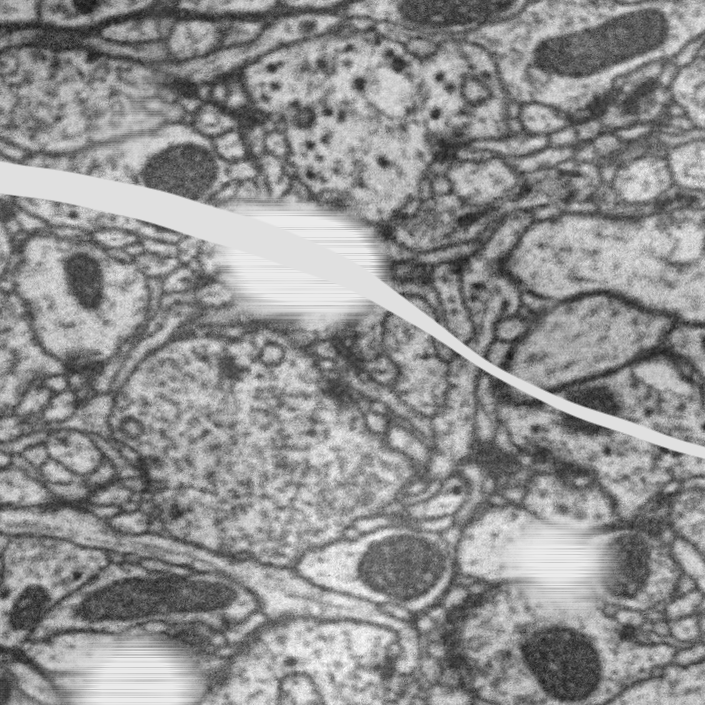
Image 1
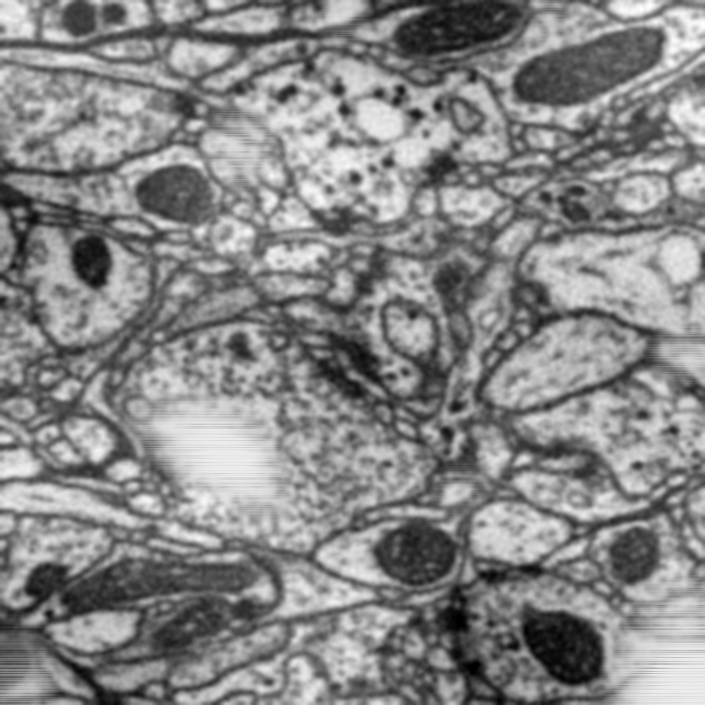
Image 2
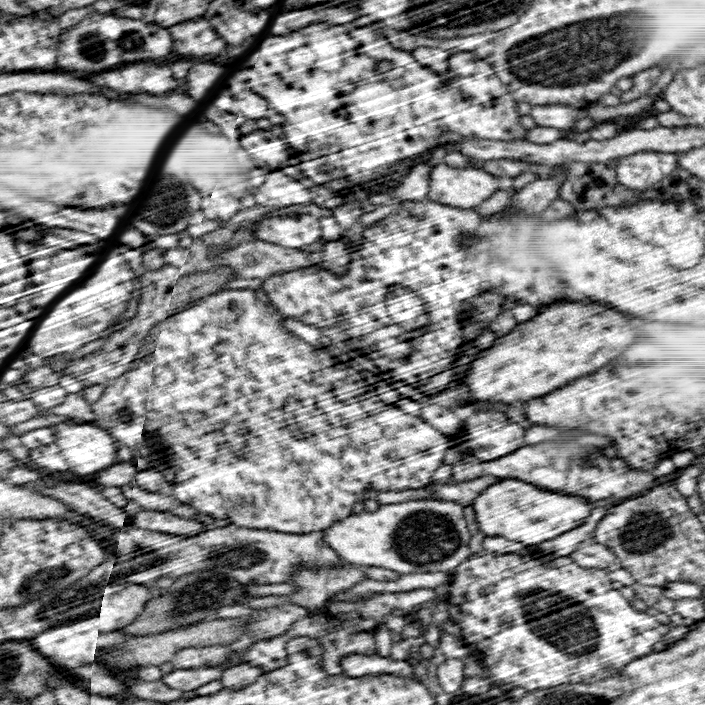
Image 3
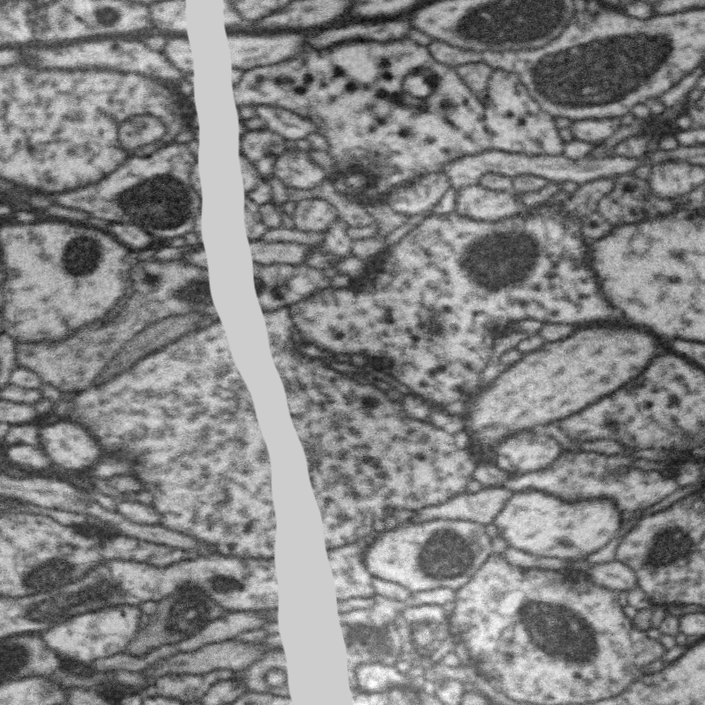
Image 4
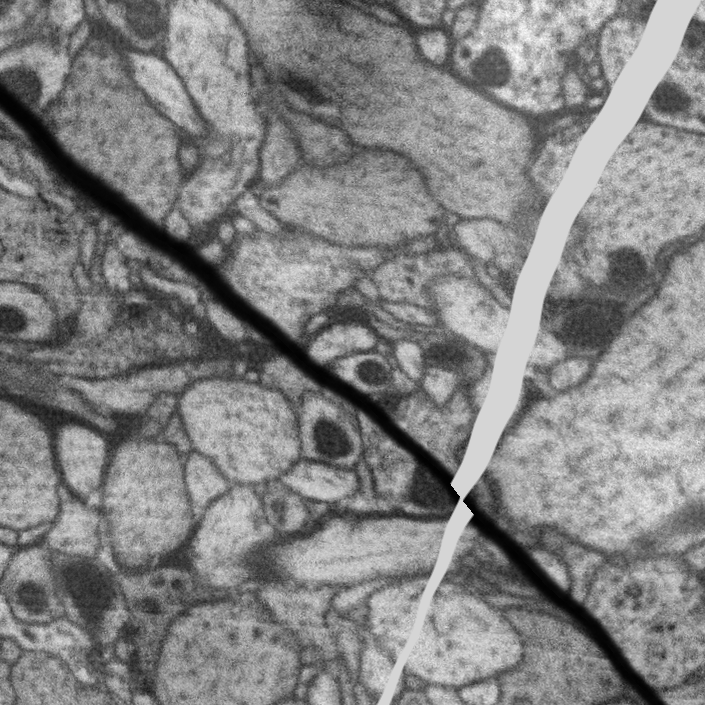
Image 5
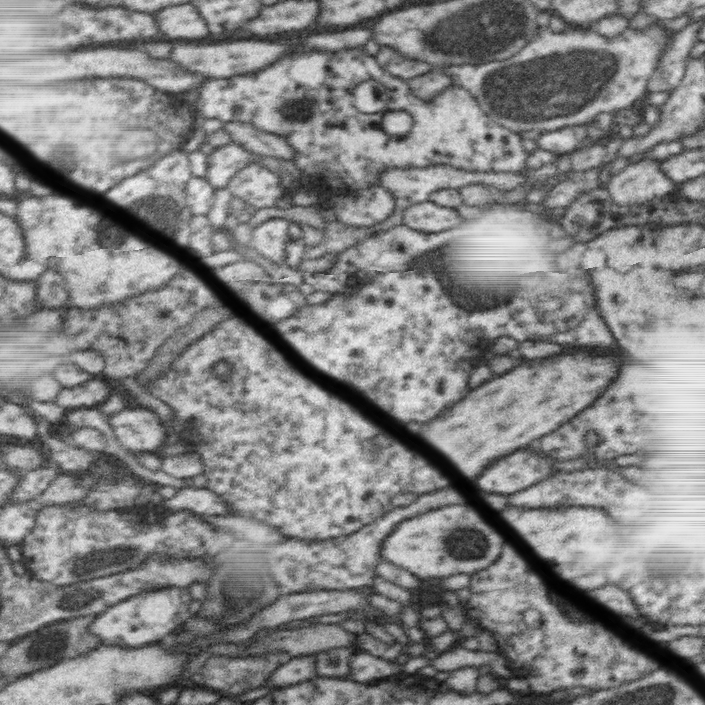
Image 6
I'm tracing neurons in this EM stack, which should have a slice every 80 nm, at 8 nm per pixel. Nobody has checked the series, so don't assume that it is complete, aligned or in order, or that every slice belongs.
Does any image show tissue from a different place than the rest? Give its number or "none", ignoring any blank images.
5

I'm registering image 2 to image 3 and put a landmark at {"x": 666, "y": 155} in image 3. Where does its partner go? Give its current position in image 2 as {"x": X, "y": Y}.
{"x": 668, "y": 175}

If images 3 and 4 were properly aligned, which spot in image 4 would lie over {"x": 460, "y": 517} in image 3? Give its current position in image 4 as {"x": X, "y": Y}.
{"x": 475, "y": 532}

